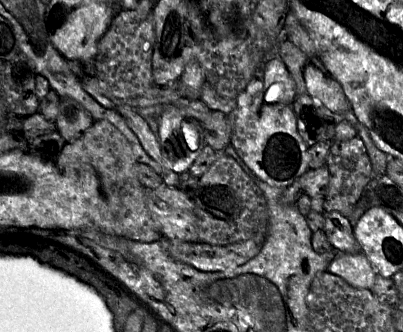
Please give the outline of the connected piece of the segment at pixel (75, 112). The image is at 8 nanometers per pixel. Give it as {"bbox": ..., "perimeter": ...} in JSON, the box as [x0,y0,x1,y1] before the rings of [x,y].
{"bbox":[54,98,94,142],"perimeter":[[[62,98],[54,123],[64,140],[72,142],[79,138],[94,120],[80,103],[70,98]]]}

